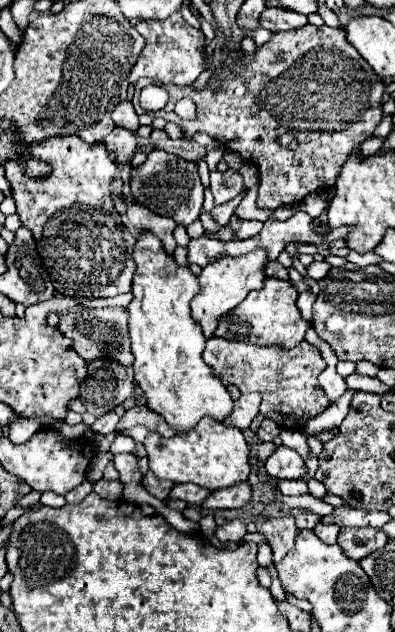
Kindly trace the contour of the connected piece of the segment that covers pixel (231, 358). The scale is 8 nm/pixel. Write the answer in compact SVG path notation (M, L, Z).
M212 338L206 342L204 362L214 370L222 384L234 384L240 392L262 394L262 416L274 420L280 428L302 430L308 420L316 418L330 406L328 396L318 384L318 374L326 368L316 346L304 340L290 352L282 348L256 348L242 342L230 342L224 338Z

